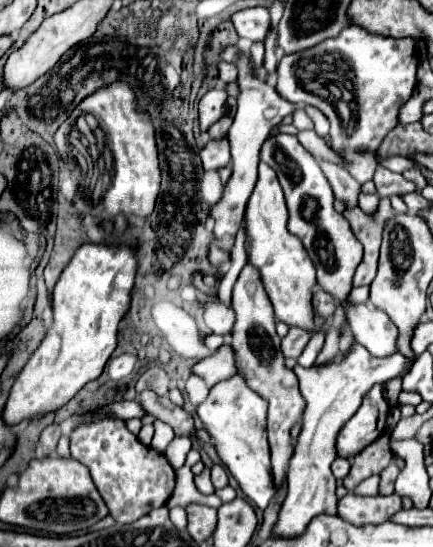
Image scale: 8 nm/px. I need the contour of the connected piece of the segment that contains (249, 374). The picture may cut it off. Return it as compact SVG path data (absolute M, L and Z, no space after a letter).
M245 266L235 282L233 288L233 310L237 314L237 320L231 328L231 344L237 354L237 368L245 376L247 384L269 402L267 412L267 436L269 436L269 448L271 448L271 468L273 468L273 480L275 488L279 490L287 478L287 466L289 458L293 456L293 444L291 444L291 428L301 420L305 400L299 392L297 376L291 368L285 366L285 356L281 354L281 338L275 332L275 314L273 306L269 302L269 296L265 294L265 288L259 280L259 274L253 266Z

